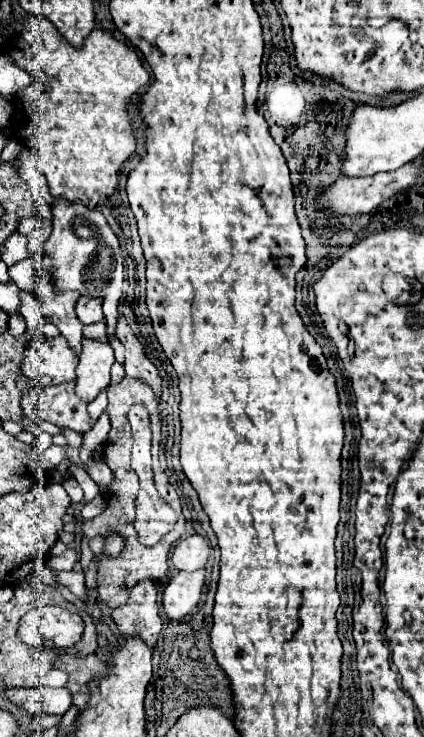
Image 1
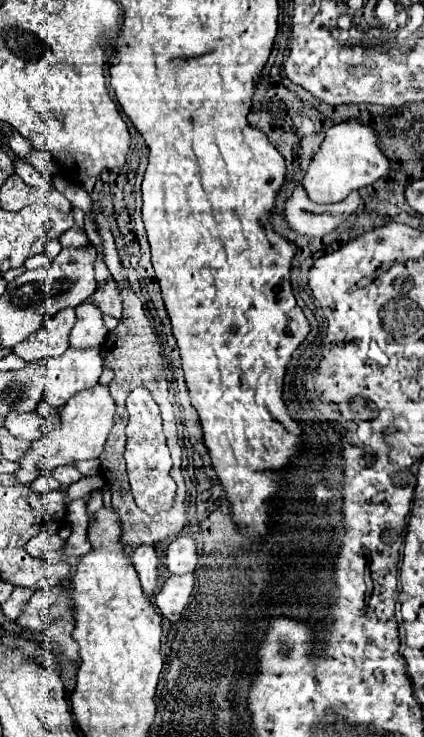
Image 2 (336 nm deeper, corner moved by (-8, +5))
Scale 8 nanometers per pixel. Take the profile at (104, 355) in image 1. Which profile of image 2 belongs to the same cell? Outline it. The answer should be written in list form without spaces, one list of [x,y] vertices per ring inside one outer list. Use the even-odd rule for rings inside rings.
[[[98,383],[92,389],[84,389],[84,393],[76,393],[76,397],[70,397],[64,409],[60,409],[60,429],[42,435],[38,441],[32,443],[30,451],[22,459],[18,459],[20,469],[14,473],[16,479],[22,483],[32,483],[40,475],[38,471],[52,471],[60,465],[70,465],[78,459],[98,459],[106,437],[114,425],[114,413],[116,403],[112,401],[108,385]]]

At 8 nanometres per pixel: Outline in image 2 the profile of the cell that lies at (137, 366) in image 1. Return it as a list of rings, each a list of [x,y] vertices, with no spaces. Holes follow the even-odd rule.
[[[108,277],[108,283],[104,285],[104,289],[96,289],[92,297],[94,297],[94,303],[102,309],[102,313],[108,313],[116,319],[122,317],[122,301],[118,295],[118,285],[112,277]]]

